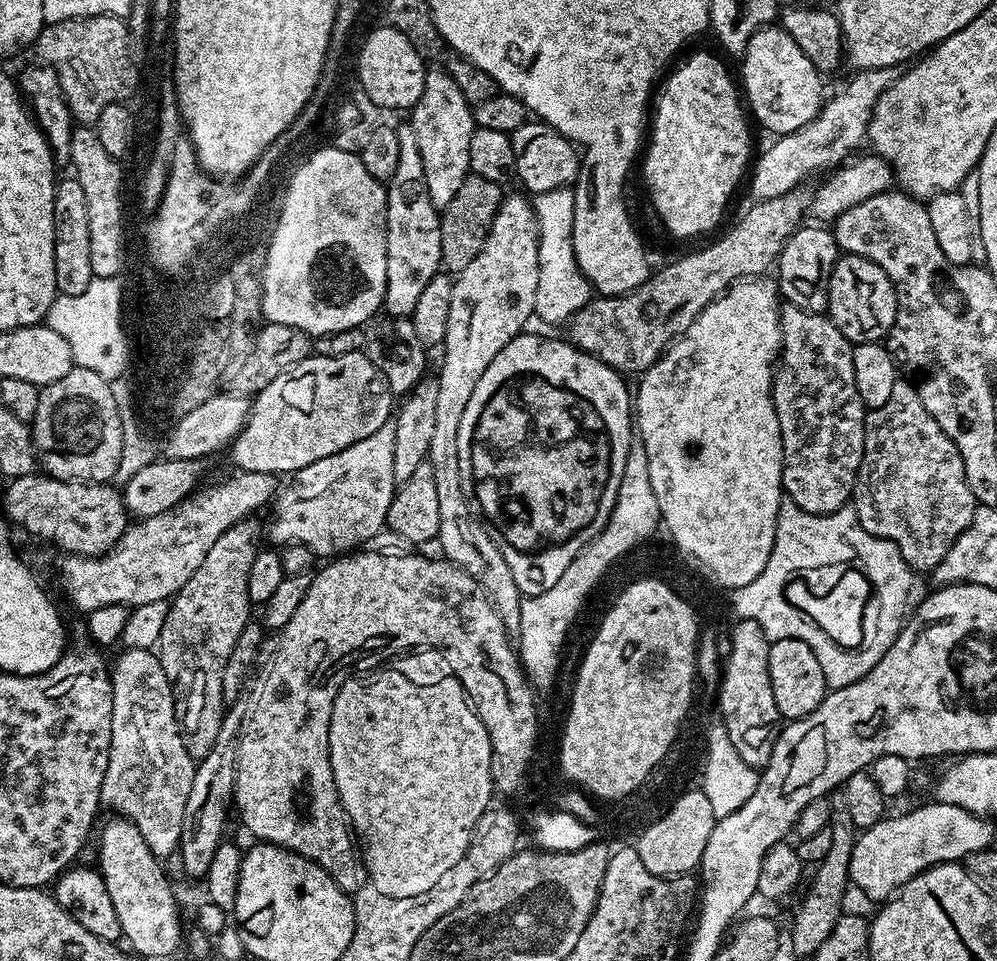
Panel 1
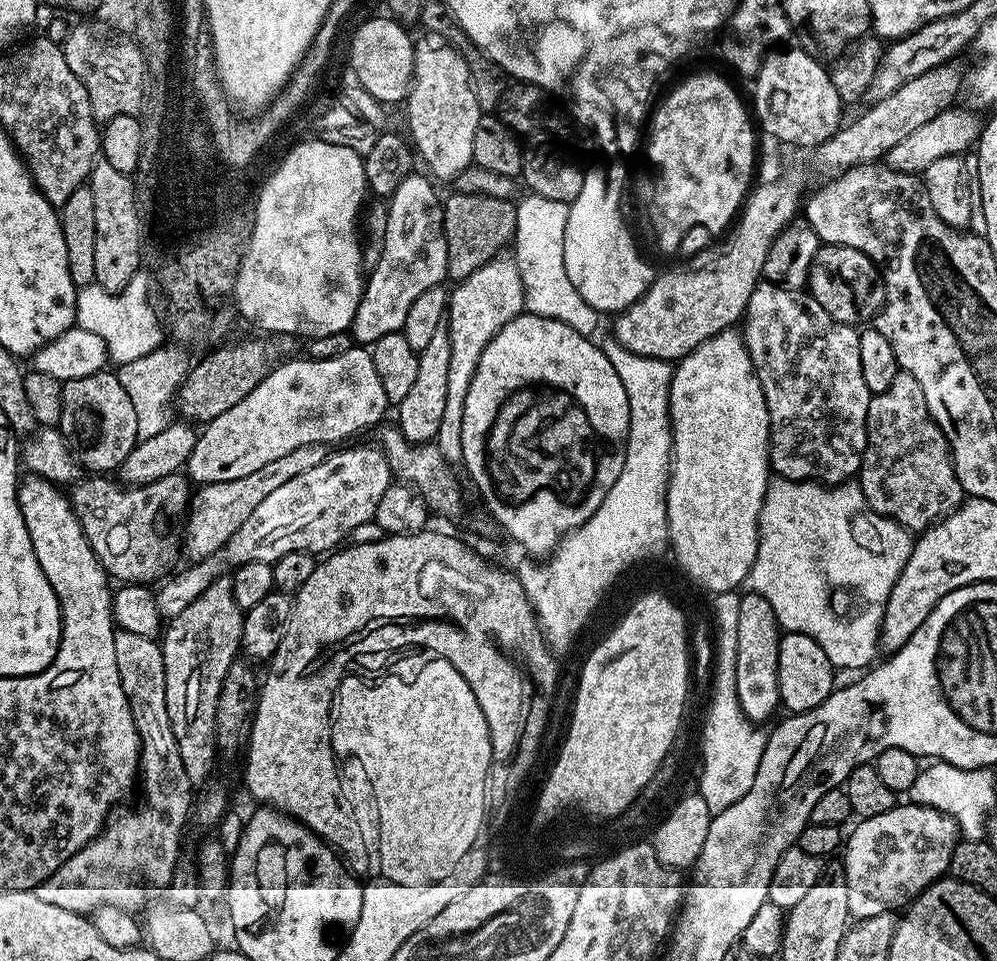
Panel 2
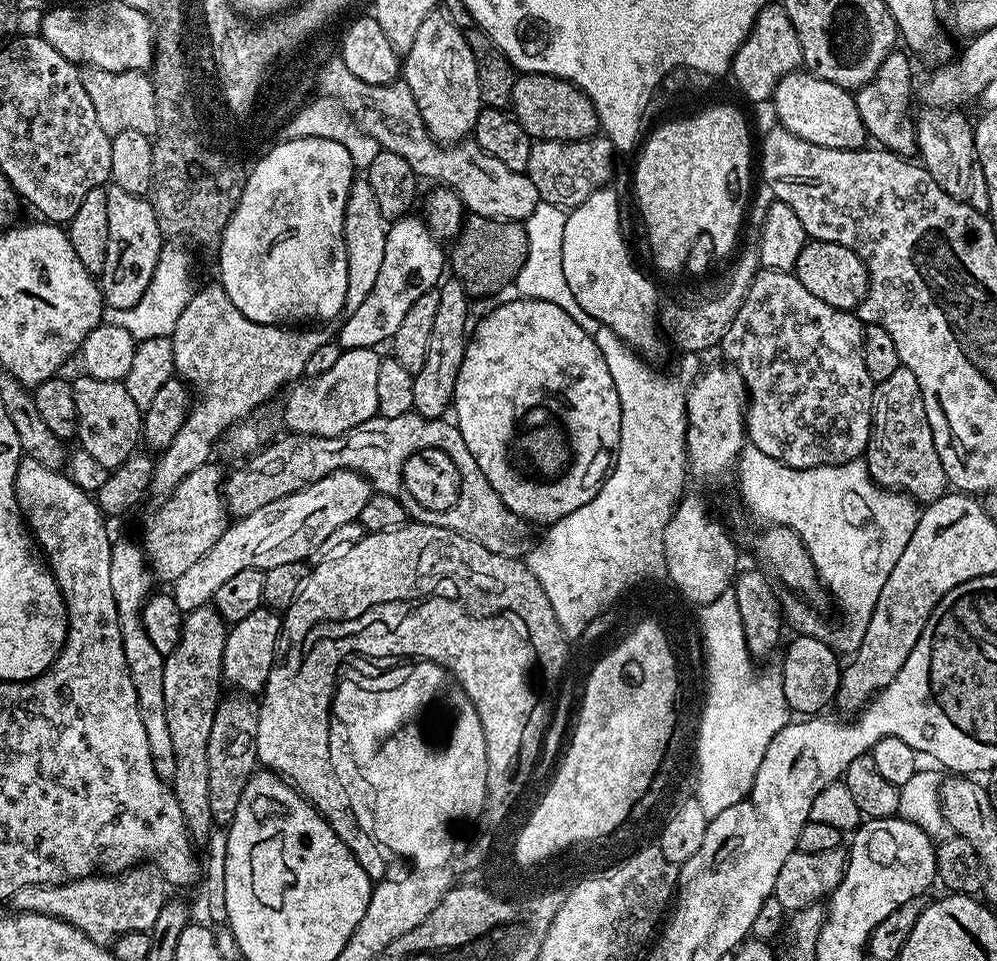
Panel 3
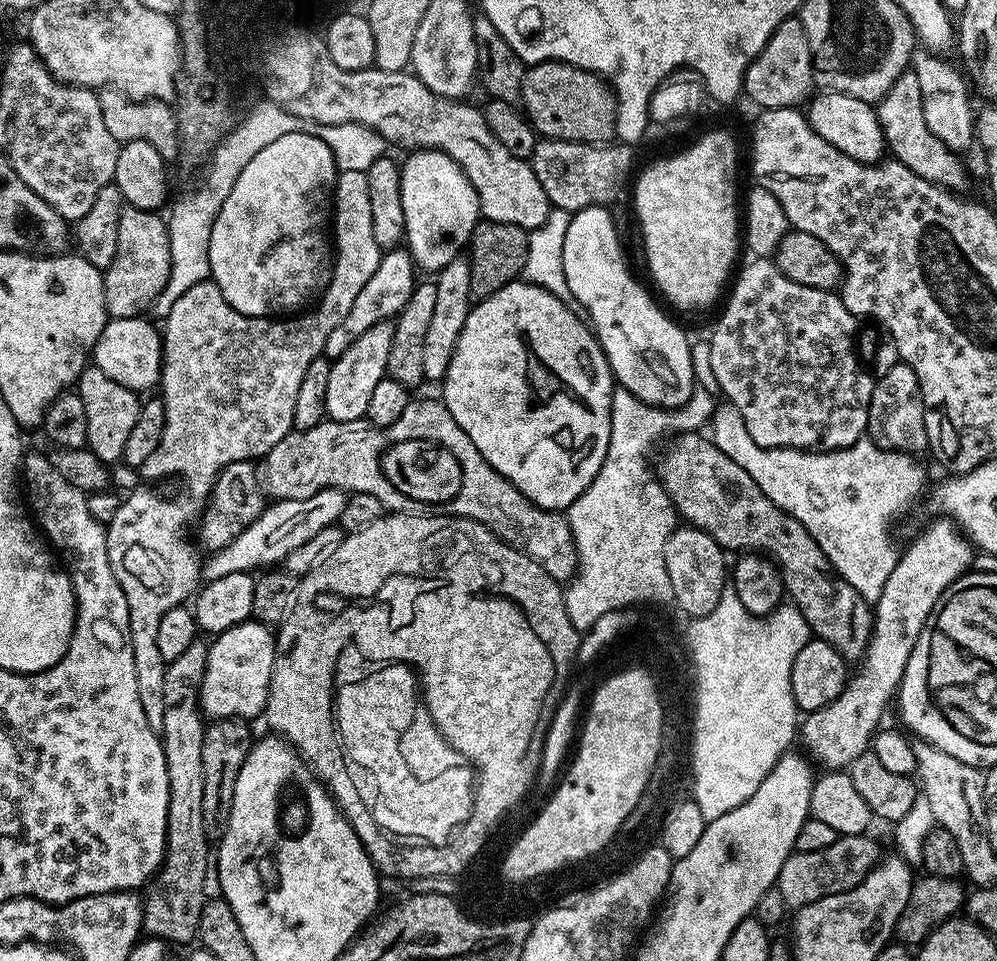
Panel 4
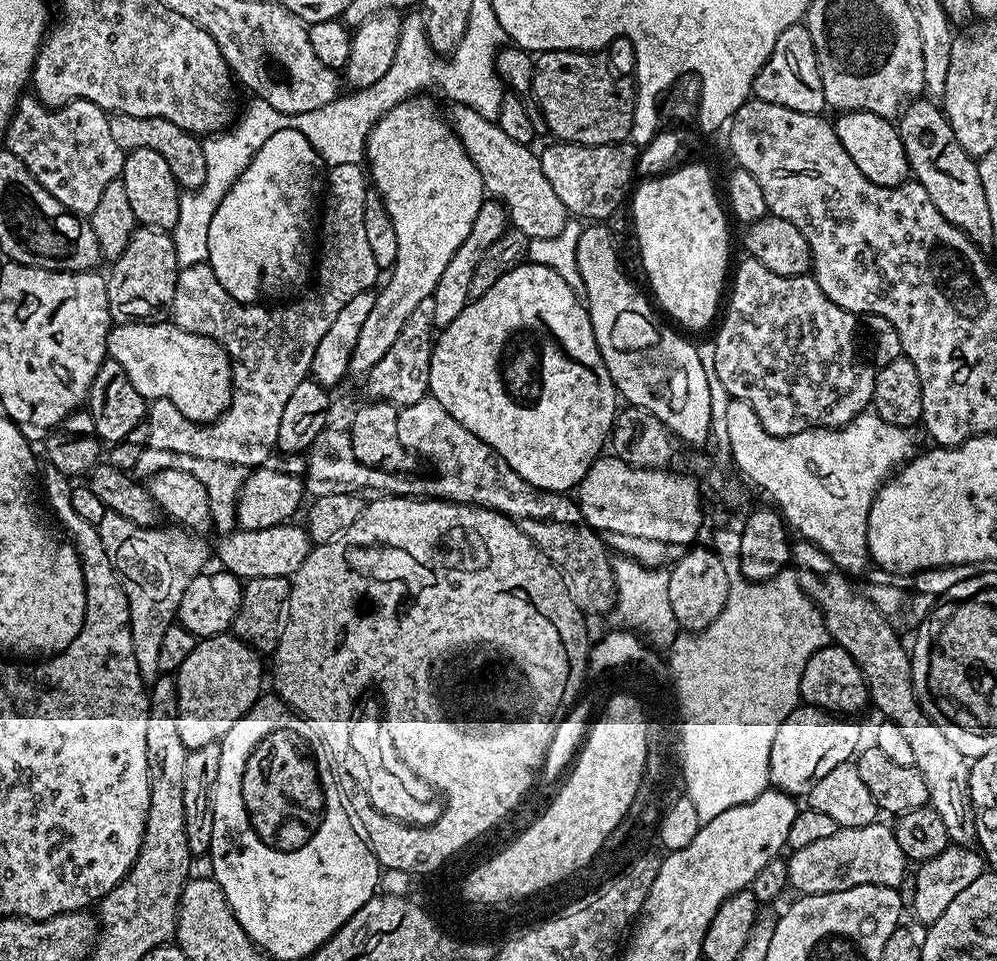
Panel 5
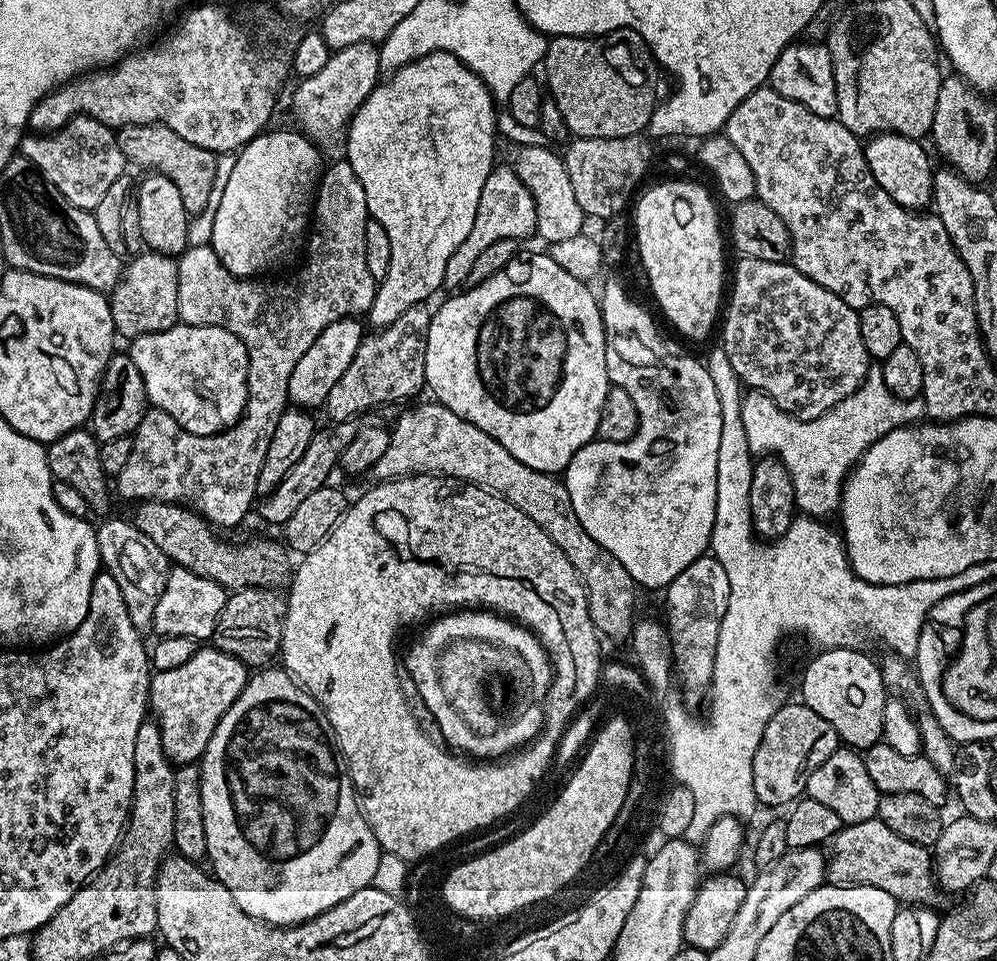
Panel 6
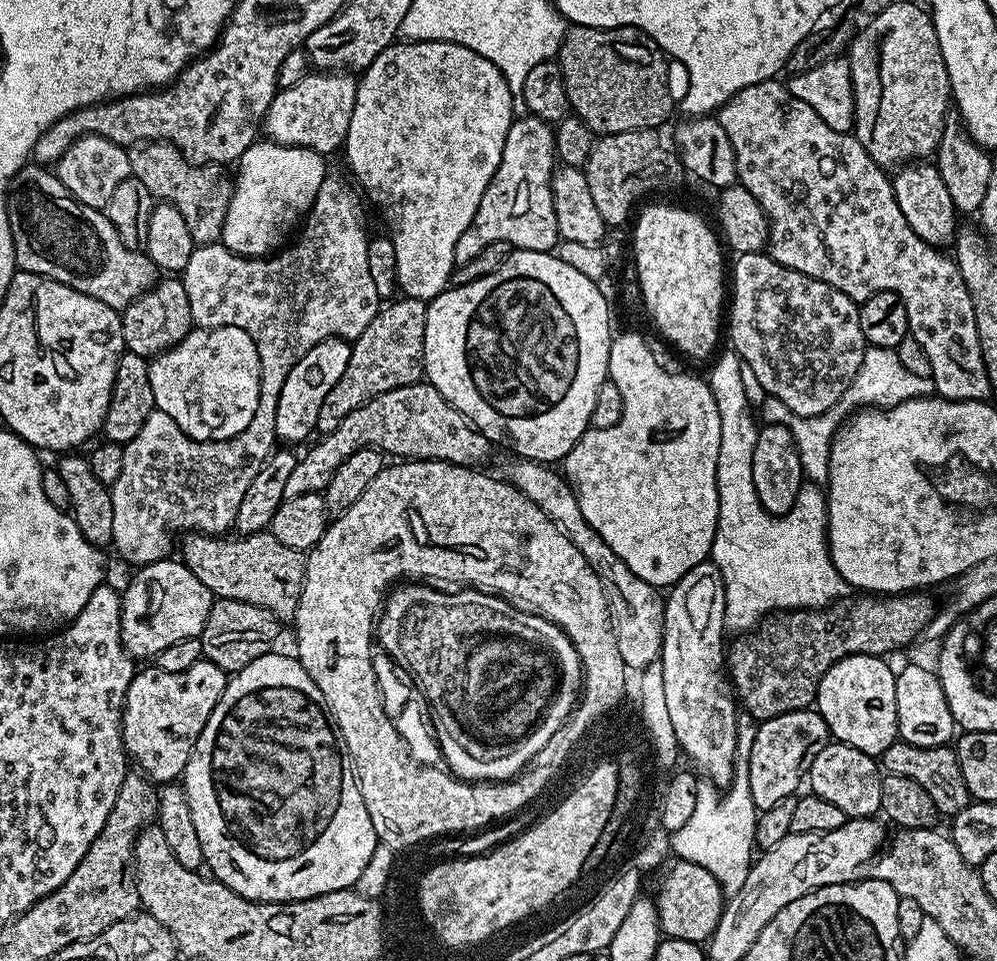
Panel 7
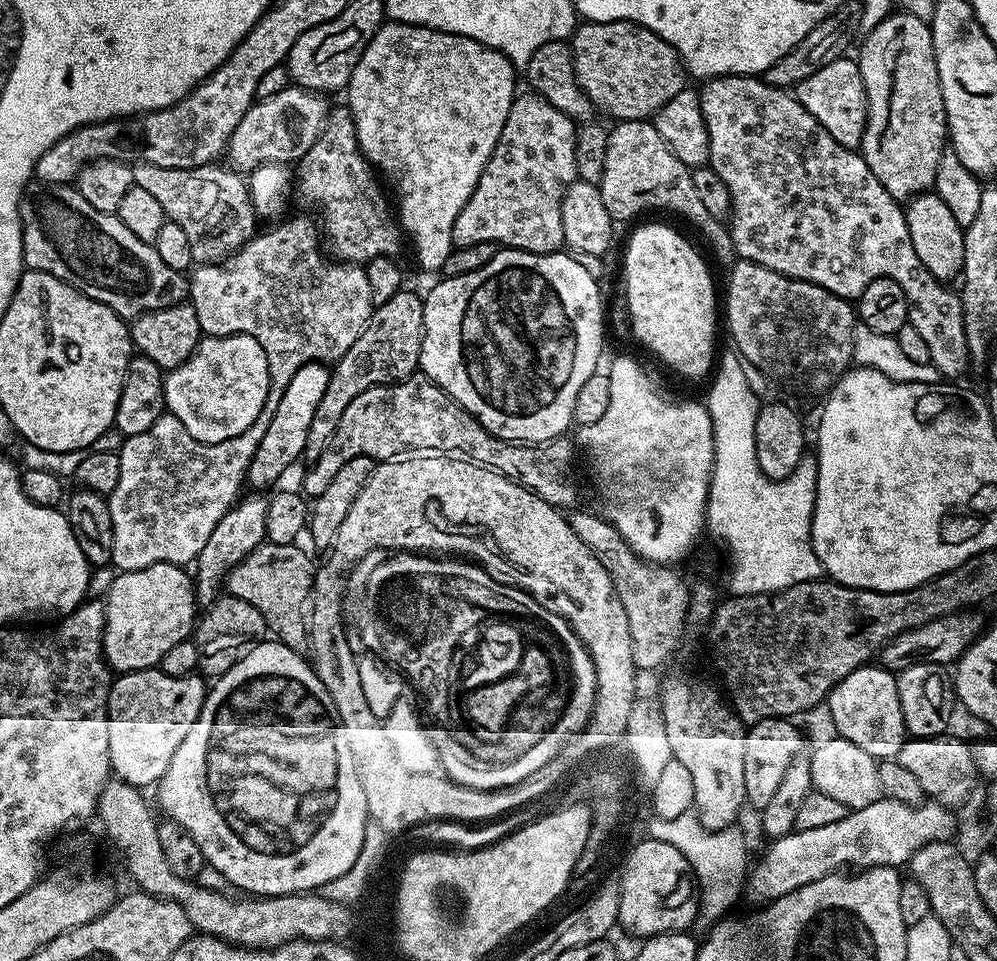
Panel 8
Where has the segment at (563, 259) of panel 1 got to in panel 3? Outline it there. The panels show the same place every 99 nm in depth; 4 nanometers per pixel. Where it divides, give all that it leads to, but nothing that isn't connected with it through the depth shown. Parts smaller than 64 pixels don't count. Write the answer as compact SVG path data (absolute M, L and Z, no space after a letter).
M541 203L534 206L534 212L530 218L523 221L528 239L528 253L522 270L517 274L514 288L517 288L521 297L530 300L541 300L542 302L554 302L554 306L562 306L582 330L595 333L600 329L601 322L594 318L594 314L586 314L582 306L578 306L578 298L574 298L570 286L566 286L566 274L562 274L562 234L566 234L566 222L568 212L553 204Z

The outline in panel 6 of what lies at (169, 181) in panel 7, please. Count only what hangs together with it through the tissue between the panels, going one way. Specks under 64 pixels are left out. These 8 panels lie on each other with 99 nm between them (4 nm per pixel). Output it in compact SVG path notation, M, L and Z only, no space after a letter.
M135 124L126 126L116 132L118 150L122 150L125 161L129 165L137 164L148 172L161 172L182 194L182 202L189 214L195 214L210 202L210 192L214 186L217 153L202 150L202 146L194 146L194 142L186 142L174 130L161 124Z

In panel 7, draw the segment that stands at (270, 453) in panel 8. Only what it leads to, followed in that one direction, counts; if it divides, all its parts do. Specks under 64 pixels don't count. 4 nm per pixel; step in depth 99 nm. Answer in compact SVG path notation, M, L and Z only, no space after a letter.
M331 336L318 346L306 350L306 354L286 374L286 382L282 382L282 394L278 394L278 414L276 415L276 438L277 441L286 443L288 446L296 446L299 440L304 440L308 435L316 432L318 422L318 410L322 410L322 401L338 378L342 378L346 366L350 362L352 345L349 341L341 340L339 336Z

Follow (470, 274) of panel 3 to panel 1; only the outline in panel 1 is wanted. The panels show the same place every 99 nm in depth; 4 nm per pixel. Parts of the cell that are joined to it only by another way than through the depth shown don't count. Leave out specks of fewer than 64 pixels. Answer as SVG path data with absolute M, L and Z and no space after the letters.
M468 175L462 187L454 194L450 206L440 212L440 229L442 230L442 268L445 273L455 274L466 270L474 258L478 258L478 250L486 242L490 234L490 226L494 222L494 214L498 214L498 206L506 195L501 185L490 182L490 178Z

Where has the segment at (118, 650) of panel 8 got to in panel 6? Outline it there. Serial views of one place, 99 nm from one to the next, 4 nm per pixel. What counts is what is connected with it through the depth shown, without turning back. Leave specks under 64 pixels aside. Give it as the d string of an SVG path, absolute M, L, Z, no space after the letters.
M173 567L171 571L164 581L158 606L154 606L151 631L156 632L157 637L181 636L194 638L197 642L211 641L229 593L218 582L207 580L205 576L199 576L185 568Z

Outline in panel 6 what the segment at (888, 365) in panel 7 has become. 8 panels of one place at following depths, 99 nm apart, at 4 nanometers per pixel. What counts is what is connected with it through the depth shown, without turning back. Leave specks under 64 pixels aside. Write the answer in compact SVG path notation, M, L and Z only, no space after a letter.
M876 366L869 367L868 376L854 394L842 398L838 406L813 420L800 420L783 412L765 392L745 391L740 401L748 451L757 457L773 455L784 463L794 482L797 509L813 518L828 518L839 509L844 481L867 448L895 428L923 421L925 416L923 399L915 396L900 400L890 394L881 369Z

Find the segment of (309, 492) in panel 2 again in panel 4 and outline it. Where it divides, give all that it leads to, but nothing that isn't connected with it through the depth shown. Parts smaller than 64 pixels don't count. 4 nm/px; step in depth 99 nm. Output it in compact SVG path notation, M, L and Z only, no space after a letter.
M322 489L314 494L312 498L303 498L302 501L277 500L269 503L264 513L238 538L234 538L219 551L211 553L201 567L201 577L206 581L216 581L218 578L228 574L239 572L252 572L253 570L264 570L269 566L279 565L302 542L310 542L318 530L326 530L326 526L336 524L340 519L346 496L338 489Z

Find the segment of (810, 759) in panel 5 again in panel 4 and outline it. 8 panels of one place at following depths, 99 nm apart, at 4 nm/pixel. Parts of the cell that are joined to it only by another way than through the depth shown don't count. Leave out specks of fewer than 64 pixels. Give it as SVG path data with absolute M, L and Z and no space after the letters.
M936 518L936 521L933 522L932 525L929 526L928 529L925 530L924 533L921 534L920 537L917 538L916 541L913 542L912 545L909 546L905 552L901 551L899 553L898 559L896 561L896 565L894 566L894 570L890 570L890 578L886 578L886 586L882 586L882 594L877 600L874 602L874 615L872 618L872 637L870 638L870 642L868 643L868 650L864 653L862 659L859 661L858 667L860 669L855 669L854 675L849 679L848 683L845 684L844 689L842 690L842 694L837 700L834 702L830 702L826 706L822 706L818 710L814 710L813 712L807 713L803 717L802 723L798 728L798 740L799 743L804 743L803 751L807 753L809 757L817 765L821 764L821 769L824 770L844 770L847 769L849 764L854 762L854 758L858 758L858 754L862 754L863 752L869 751L872 737L876 735L878 729L881 727L882 721L880 719L884 716L884 711L888 708L888 702L897 695L900 683L902 682L902 678L904 677L904 671L906 670L906 662L910 658L910 654L914 650L914 646L918 642L918 638L922 634L922 630L926 626L926 618L930 618L930 614L934 610L934 606L938 602L938 598L941 596L946 589L949 588L955 580L958 579L959 576L964 575L965 572L969 571L973 567L972 564L972 555L974 555L974 549L968 539L967 536L961 534L956 525L952 523L951 520L947 518Z

